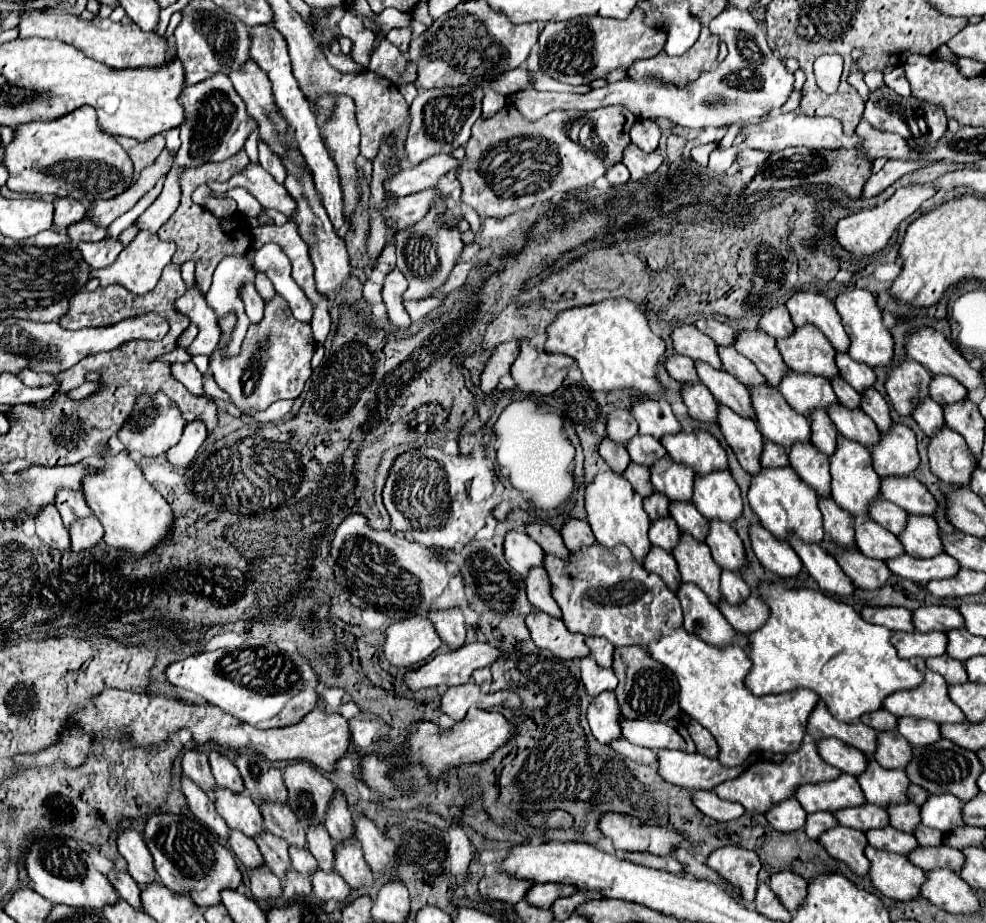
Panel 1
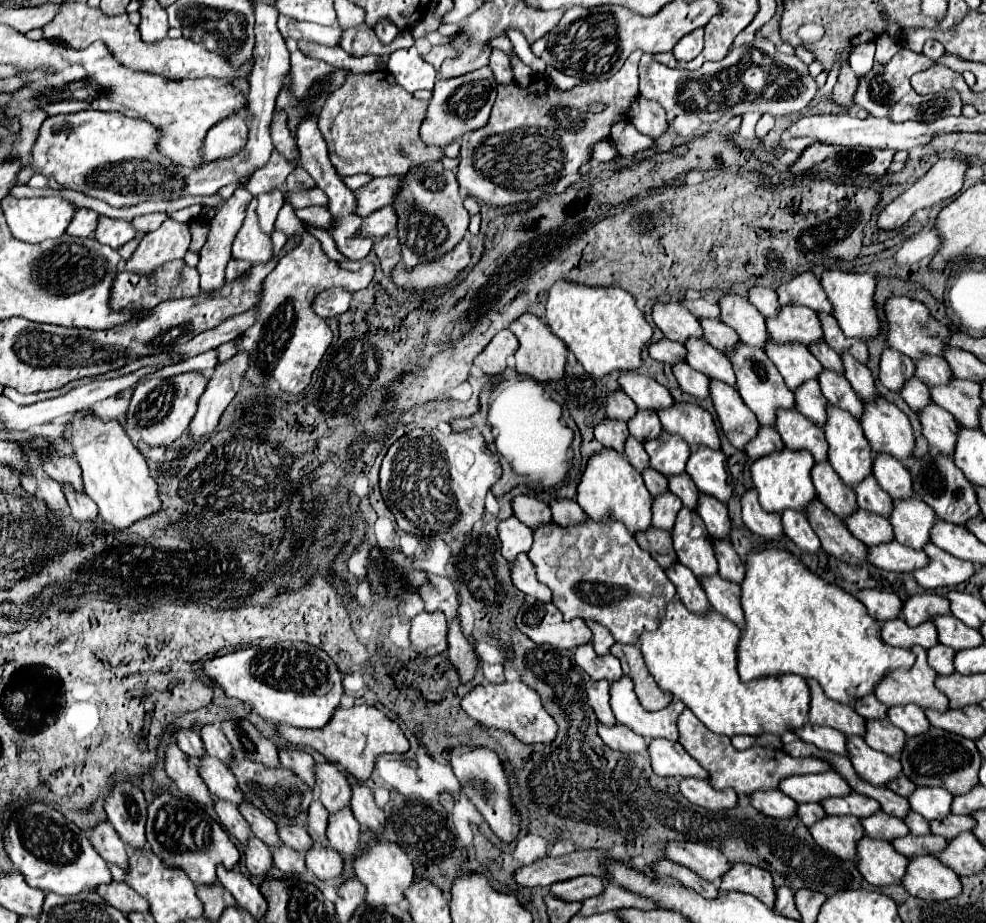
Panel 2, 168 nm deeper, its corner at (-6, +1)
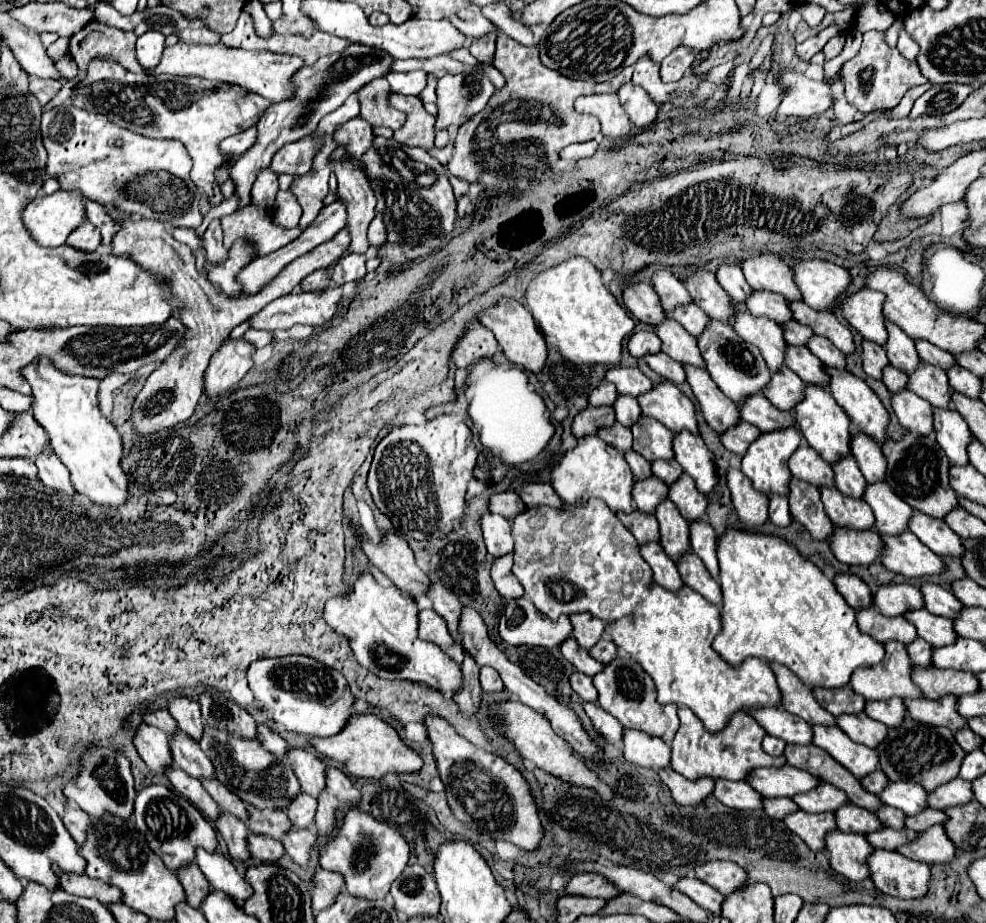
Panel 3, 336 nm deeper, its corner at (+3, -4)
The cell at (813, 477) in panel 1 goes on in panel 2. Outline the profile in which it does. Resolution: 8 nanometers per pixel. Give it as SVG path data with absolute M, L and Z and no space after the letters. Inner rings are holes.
M778 409L776 431L790 449L808 449L816 461L826 459L826 439L822 429L794 409Z

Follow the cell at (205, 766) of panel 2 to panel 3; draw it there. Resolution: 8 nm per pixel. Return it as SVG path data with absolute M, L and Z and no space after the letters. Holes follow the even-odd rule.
M181 730L169 738L171 742L171 752L173 752L173 762L177 768L185 770L191 778L215 778L215 768L209 762L209 758L203 754L199 744L185 736Z

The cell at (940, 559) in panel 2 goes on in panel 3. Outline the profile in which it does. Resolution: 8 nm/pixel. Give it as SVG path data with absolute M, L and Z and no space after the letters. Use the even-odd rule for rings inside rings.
M909 530L899 534L897 538L883 536L883 540L885 540L885 552L881 564L891 572L905 576L907 580L923 576L939 576L947 570L943 558L931 552L927 546L923 546L923 542L919 542Z

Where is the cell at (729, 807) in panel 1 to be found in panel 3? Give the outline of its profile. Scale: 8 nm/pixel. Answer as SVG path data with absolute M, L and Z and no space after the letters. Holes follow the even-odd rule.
M671 768L659 770L659 778L663 780L663 784L669 786L673 800L677 804L685 804L685 806L701 804L715 790L715 780L711 780L711 778L699 778L695 782L691 782L691 780L687 780L685 776L677 774Z

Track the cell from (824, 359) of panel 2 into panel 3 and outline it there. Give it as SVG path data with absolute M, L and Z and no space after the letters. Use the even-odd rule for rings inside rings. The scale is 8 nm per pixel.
M789 322L783 326L785 332L785 340L791 346L807 346L809 338L813 338L813 330L809 330L807 326L801 326L799 322Z

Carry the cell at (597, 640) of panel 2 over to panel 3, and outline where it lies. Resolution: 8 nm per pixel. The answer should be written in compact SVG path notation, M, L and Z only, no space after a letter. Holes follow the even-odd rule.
M571 614L571 624L573 624L573 638L579 642L581 648L591 650L599 640L605 630L605 624L591 614Z

